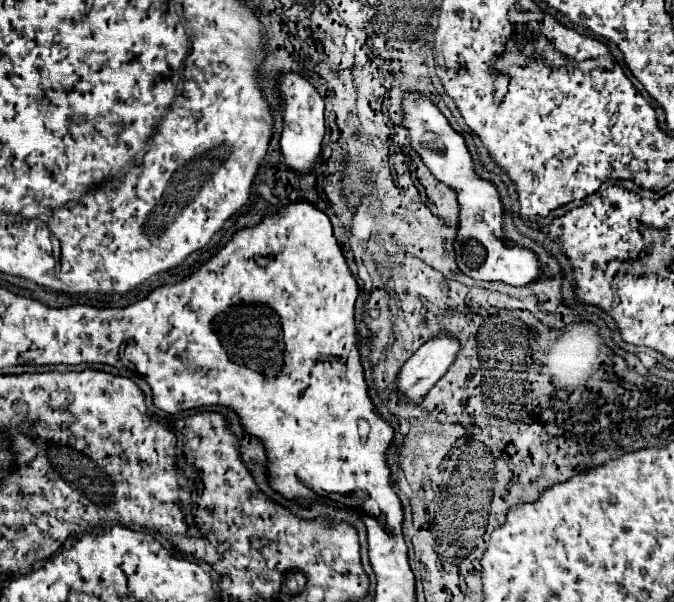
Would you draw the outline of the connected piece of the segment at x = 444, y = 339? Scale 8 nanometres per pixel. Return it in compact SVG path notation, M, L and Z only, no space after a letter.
M441 332L433 336L401 368L397 378L399 390L405 392L413 402L419 402L429 392L429 388L433 388L433 384L449 370L459 350L461 342L453 334Z

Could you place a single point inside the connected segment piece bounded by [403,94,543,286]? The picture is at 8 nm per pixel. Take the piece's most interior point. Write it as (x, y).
(483, 251)

